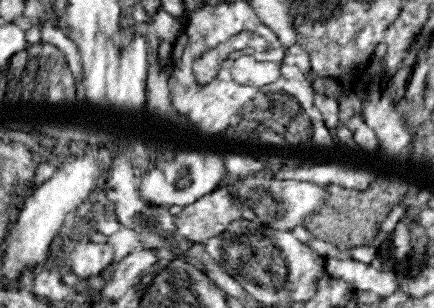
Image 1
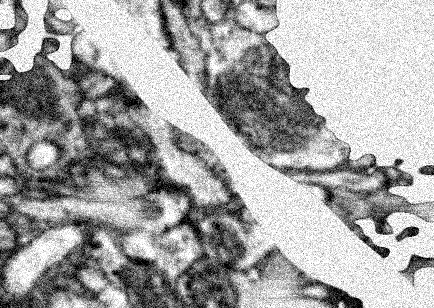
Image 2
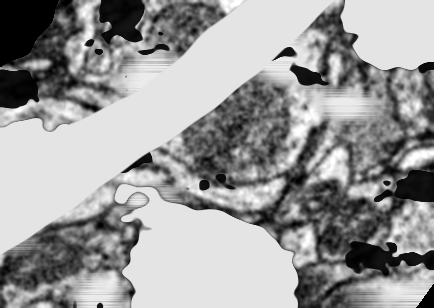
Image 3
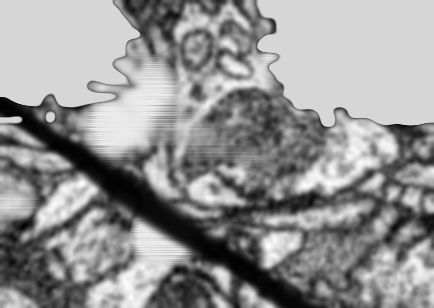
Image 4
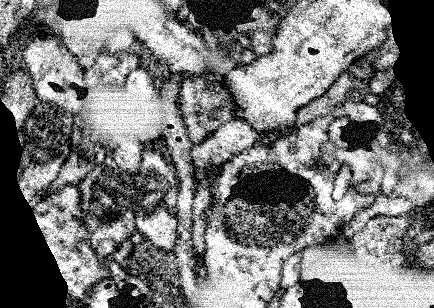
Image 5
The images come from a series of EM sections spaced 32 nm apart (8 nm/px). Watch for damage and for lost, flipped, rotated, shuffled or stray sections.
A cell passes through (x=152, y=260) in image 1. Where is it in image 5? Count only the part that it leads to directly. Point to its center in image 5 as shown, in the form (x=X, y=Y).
(x=54, y=75)

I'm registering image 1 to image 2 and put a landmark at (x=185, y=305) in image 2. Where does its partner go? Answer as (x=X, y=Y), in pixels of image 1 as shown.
(x=215, y=266)

